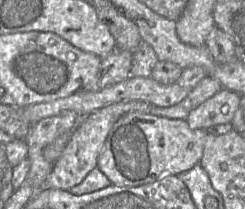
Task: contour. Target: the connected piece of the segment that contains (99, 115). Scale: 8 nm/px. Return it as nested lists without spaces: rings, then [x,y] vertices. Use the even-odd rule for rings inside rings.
[[[141,100],[122,101],[105,106],[81,118],[78,125],[71,132],[70,139],[61,156],[53,164],[52,170],[42,188],[68,191],[70,188],[80,184],[88,173],[97,166],[98,157],[114,123],[127,113],[140,112],[149,114],[153,106]]]

